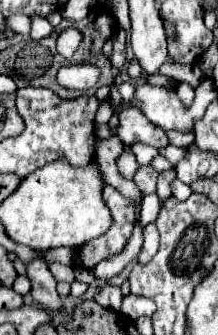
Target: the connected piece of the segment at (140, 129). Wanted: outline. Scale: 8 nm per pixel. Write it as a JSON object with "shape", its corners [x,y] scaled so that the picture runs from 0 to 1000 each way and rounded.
{"shape":[[[578,325],[550,337],[541,403],[578,433],[670,427],[670,433],[734,445],[771,427],[761,391],[743,379],[706,373],[697,361],[679,361],[642,325]]]}

